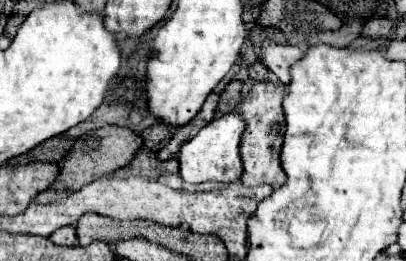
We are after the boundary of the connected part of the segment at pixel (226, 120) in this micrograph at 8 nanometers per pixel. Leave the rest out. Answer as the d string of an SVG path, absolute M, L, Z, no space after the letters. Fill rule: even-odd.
M228 113L220 119L210 121L204 129L198 131L188 143L180 147L178 161L180 161L180 177L186 183L204 183L204 181L222 181L234 183L242 175L242 159L240 159L240 135L244 133L244 123L240 115Z

